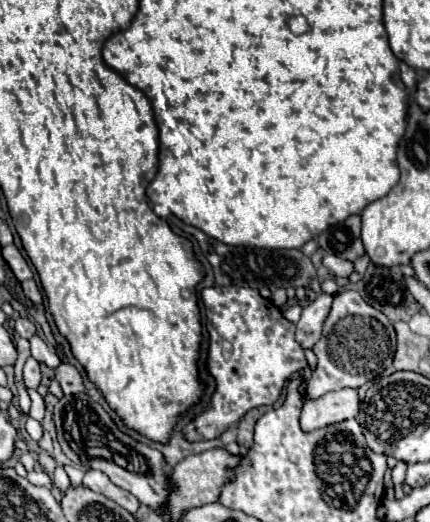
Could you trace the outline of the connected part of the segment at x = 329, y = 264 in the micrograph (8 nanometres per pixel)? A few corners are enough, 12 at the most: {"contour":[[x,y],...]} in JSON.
{"contour":[[324,254],[322,264],[334,276],[350,276],[354,262]]}

